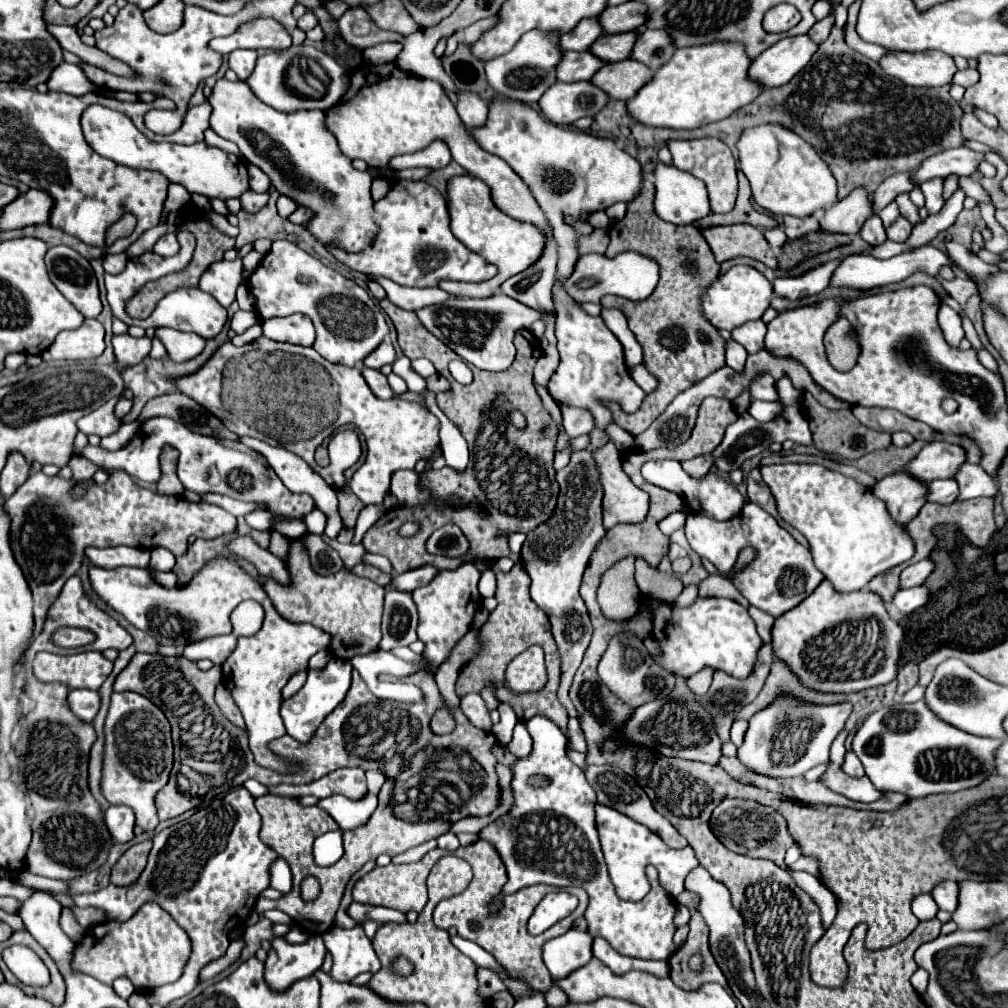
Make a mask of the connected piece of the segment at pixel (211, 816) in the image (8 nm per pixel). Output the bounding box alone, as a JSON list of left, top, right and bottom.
[73,787,277,1007]

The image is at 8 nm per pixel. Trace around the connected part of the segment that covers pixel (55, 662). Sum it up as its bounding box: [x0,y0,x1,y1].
[33,651,113,689]

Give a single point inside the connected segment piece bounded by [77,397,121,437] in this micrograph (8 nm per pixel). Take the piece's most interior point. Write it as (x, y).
(102, 421)

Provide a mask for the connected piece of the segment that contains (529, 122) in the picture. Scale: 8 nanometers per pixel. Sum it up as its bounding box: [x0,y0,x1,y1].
[471,101,643,277]

